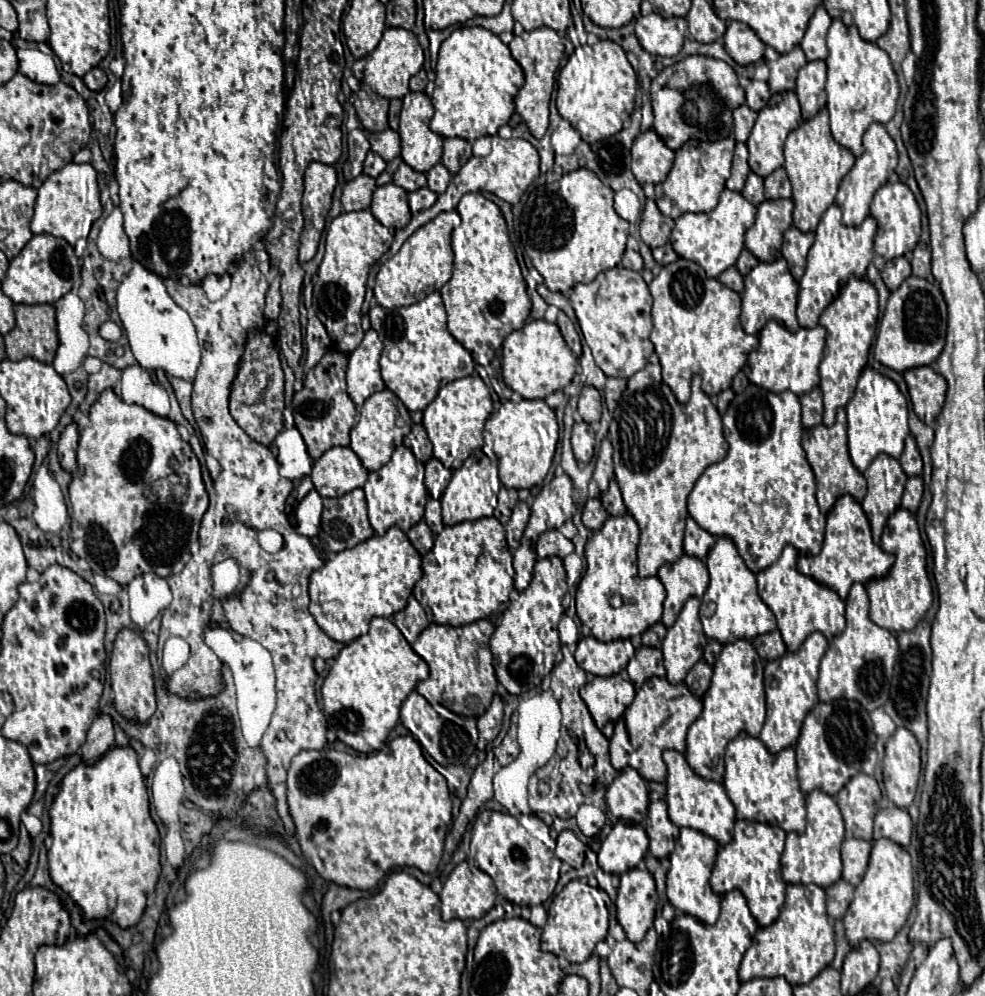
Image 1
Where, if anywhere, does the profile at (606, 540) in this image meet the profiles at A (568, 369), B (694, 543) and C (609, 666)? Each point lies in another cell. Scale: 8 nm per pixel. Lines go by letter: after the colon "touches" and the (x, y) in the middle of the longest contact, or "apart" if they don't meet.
A: apart
B: apart
C: touches (606, 641)

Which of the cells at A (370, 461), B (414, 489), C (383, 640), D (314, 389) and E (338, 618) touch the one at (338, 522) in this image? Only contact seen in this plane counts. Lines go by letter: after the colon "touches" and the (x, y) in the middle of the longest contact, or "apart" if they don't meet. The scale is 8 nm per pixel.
A: apart
B: touches (367, 511)
C: apart
D: apart
E: touches (355, 546)

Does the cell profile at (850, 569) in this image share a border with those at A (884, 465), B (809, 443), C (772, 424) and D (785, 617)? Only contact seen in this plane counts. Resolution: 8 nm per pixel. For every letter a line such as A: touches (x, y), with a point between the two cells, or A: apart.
A: touches (869, 524)
B: touches (842, 495)
C: touches (821, 544)
D: touches (817, 580)

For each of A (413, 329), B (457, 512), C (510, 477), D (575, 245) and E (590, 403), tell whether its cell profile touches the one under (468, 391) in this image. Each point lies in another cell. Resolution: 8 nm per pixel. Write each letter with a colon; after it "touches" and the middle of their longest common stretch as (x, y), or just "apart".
A: touches (443, 386)
B: touches (467, 458)
C: touches (486, 419)
D: apart
E: apart

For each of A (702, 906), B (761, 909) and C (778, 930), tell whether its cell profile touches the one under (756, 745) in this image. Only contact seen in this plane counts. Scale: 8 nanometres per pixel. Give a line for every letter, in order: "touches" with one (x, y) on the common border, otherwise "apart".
A: apart
B: touches (764, 822)
C: apart

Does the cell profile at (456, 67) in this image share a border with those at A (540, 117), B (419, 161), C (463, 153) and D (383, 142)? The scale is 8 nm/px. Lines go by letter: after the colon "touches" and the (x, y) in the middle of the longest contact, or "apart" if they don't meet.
A: touches (523, 75)
B: touches (431, 118)
C: touches (458, 137)
D: apart

